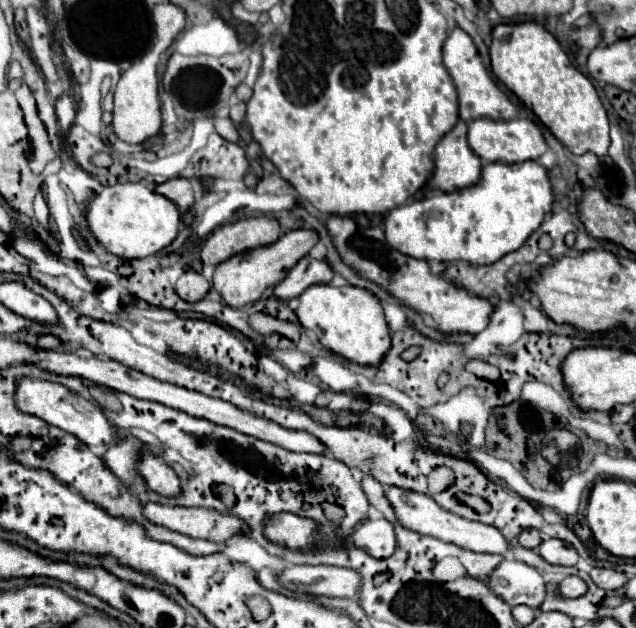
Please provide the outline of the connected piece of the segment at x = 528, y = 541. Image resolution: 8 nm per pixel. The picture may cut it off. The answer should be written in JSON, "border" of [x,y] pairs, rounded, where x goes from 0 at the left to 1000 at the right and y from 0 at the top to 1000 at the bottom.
{"border":[[[829,841],[825,847],[819,847],[819,850],[813,854],[813,863],[816,863],[819,869],[825,869],[825,873],[847,873],[854,860],[851,860],[851,847],[847,847],[847,844]]]}

